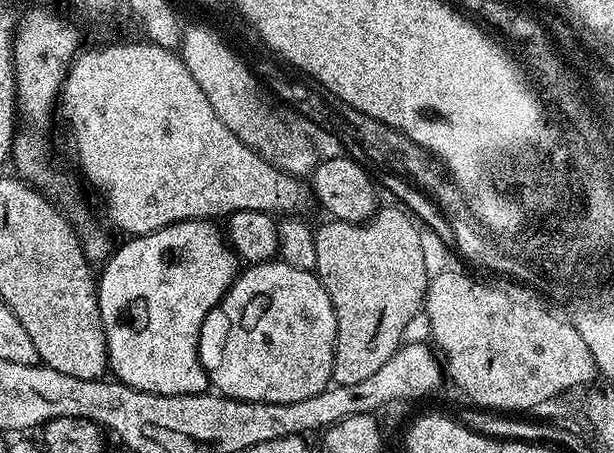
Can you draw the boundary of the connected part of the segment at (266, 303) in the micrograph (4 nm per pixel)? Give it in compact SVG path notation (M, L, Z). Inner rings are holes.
M279 261L253 263L237 274L226 294L205 317L200 327L200 363L208 375L209 384L227 399L289 403L314 397L314 393L329 386L335 344L334 309L316 274Z

